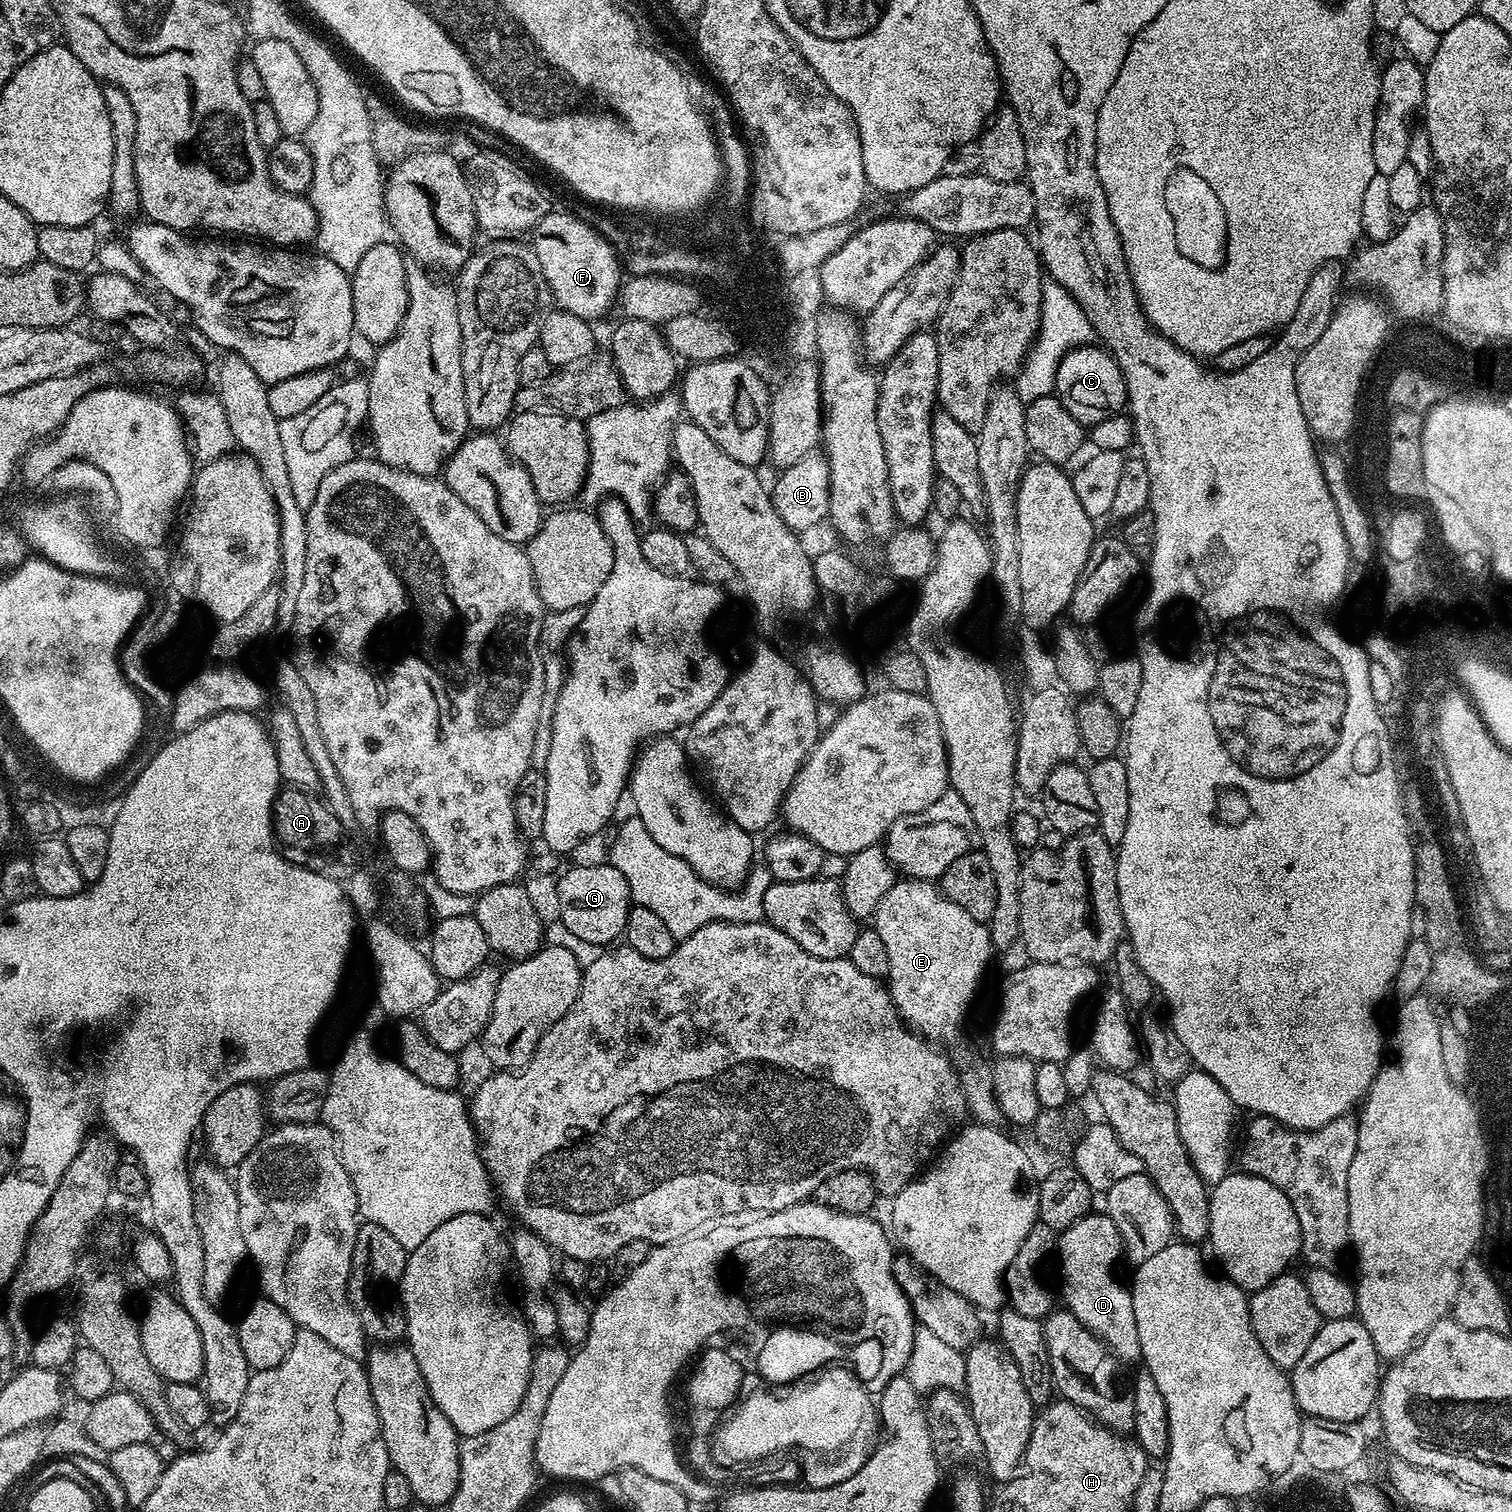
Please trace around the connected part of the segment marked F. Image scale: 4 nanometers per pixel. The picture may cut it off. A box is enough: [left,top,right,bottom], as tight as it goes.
[530,210,622,322]

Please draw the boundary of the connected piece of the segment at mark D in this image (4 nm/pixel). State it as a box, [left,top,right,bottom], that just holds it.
[1058,1210,1142,1364]

